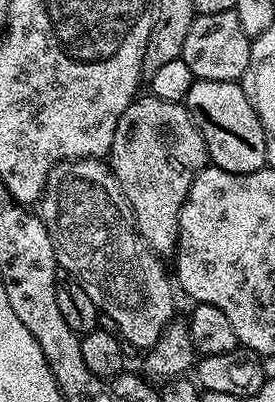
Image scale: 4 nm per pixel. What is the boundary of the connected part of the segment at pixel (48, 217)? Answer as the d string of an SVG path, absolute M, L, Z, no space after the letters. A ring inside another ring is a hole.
M69 159L66 163L58 163L43 187L43 198L37 204L37 214L51 238L56 264L62 270L64 267L66 274L80 283L85 293L89 293L100 312L115 322L114 330L135 347L150 349L154 346L163 330L176 318L177 291L168 268L167 271L163 268L164 260L141 237L135 215L110 166L103 159Z

